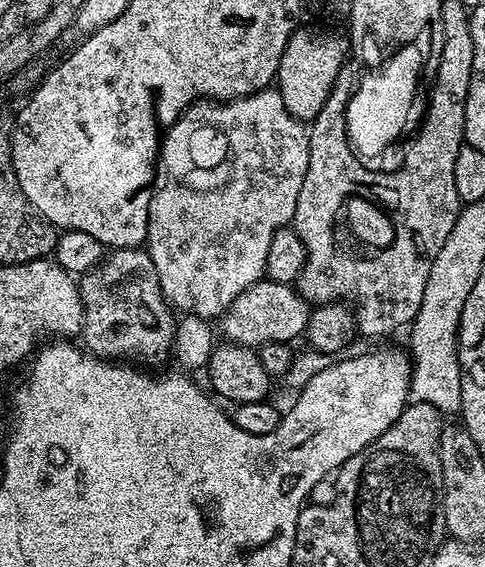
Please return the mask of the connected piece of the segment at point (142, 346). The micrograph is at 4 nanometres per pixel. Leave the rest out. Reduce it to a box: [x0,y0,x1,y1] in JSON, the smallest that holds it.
[79,248,177,367]

